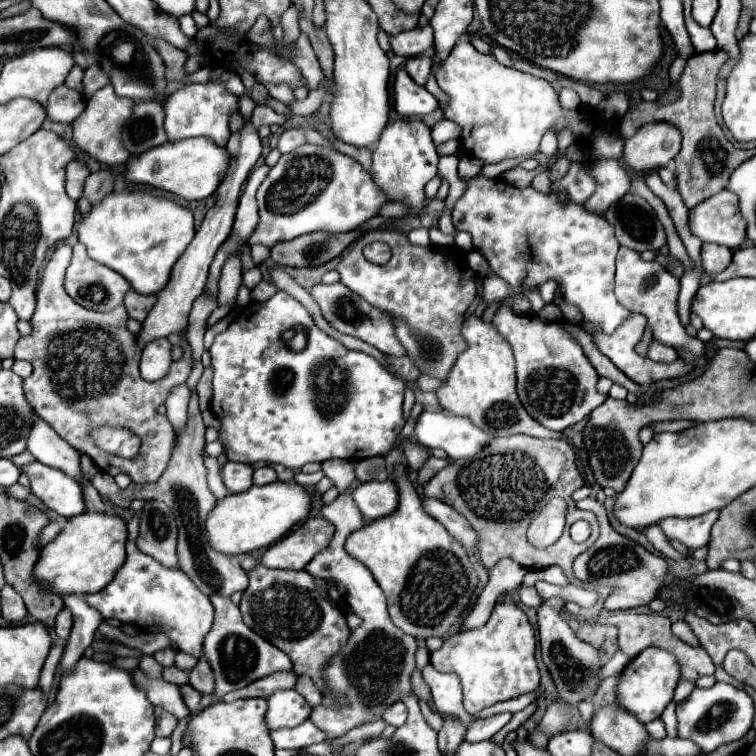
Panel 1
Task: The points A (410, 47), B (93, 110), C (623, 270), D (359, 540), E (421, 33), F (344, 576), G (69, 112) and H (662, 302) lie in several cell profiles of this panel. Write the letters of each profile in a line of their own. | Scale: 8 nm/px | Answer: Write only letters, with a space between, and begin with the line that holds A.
A E
B
C H
D
F
G

